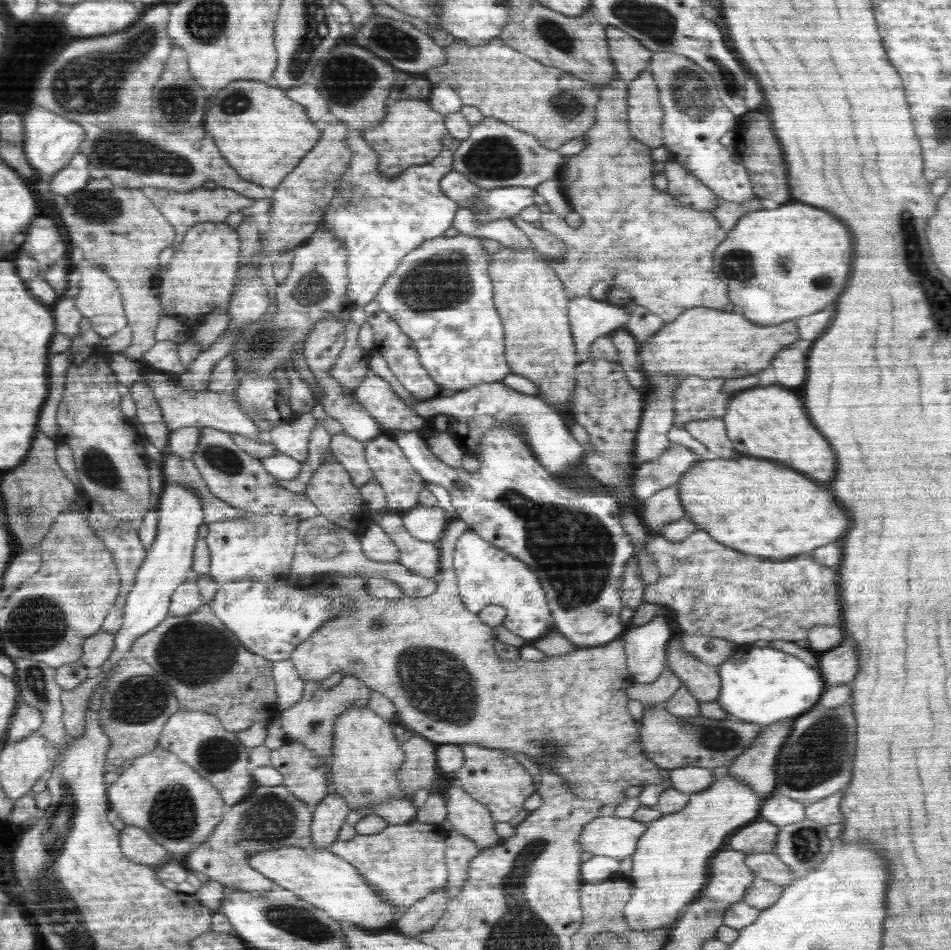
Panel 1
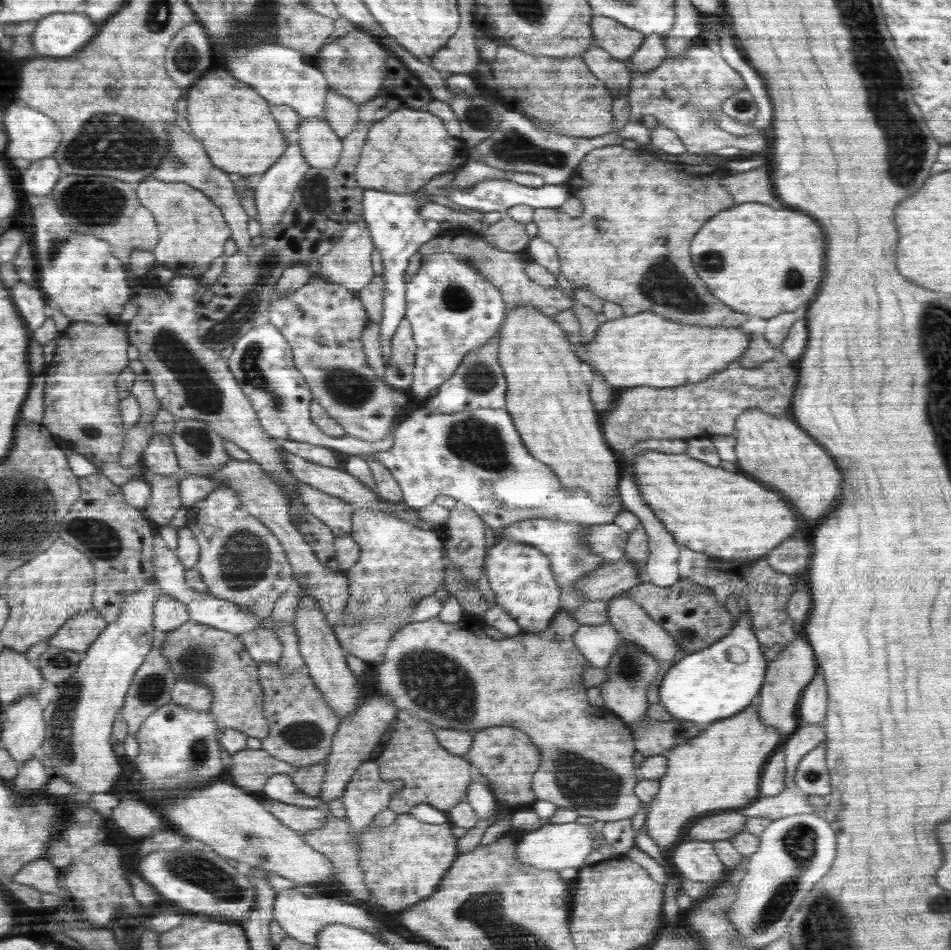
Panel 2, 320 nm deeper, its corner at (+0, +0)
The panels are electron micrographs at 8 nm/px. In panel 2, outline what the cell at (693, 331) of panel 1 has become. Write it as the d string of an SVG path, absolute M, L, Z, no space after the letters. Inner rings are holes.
M644 311L634 316L624 316L598 325L591 341L583 342L584 353L581 360L599 372L612 388L652 386L668 389L688 383L695 383L724 370L731 362L747 351L751 334L744 333L741 326L690 326L684 322L674 322L662 318L660 314Z

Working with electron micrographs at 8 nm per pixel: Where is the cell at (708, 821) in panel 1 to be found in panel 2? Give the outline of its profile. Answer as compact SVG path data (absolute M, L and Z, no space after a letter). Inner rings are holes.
M758 703L748 706L738 715L709 723L709 727L705 727L697 737L673 746L665 756L668 770L659 780L659 791L647 803L649 809L644 825L648 827L648 833L641 832L641 836L653 838L661 852L672 850L673 846L680 842L678 840L684 836L682 832L686 832L688 826L697 818L722 811L738 811L748 806L760 795L762 772L778 746L779 732L760 720Z

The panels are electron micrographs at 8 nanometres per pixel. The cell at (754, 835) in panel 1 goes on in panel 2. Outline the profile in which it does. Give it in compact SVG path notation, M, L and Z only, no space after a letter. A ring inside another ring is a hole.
M738 811L712 813L692 822L686 829L686 838L710 842L729 841L735 834L746 830L743 826L747 820L748 817Z

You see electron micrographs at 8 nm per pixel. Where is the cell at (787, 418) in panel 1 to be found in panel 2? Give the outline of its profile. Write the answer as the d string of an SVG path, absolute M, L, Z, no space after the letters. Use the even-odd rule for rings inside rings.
M750 408L742 413L736 421L736 456L742 470L746 474L760 480L784 494L784 498L798 510L804 526L818 526L830 514L830 510L838 504L842 476L828 456L828 452L818 446L796 422L785 416L773 416L758 408Z

